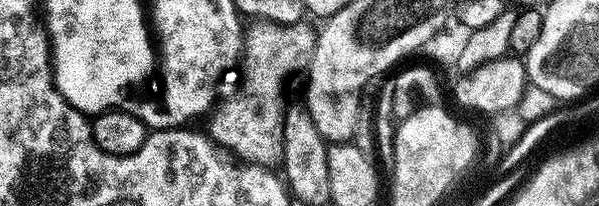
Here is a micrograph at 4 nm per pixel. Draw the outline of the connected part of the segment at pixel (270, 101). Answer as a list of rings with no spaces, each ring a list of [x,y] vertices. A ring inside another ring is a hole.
[[[254,19],[250,24],[253,25],[250,28],[248,25],[243,32],[243,59],[239,64],[241,85],[234,96],[227,97],[222,104],[220,101],[212,109],[207,135],[218,149],[234,152],[238,161],[277,166],[281,164],[285,141],[285,79],[308,65],[318,33],[305,22],[276,24],[271,20]]]

